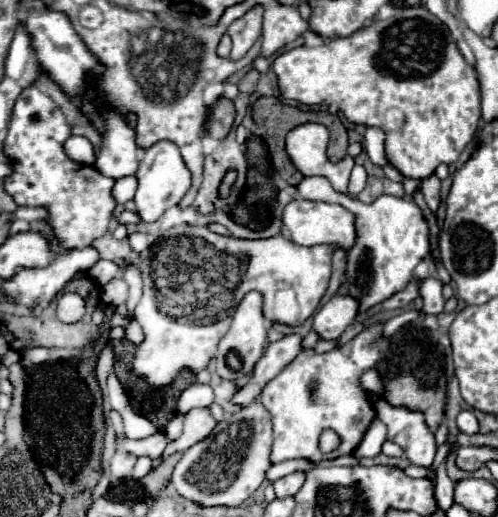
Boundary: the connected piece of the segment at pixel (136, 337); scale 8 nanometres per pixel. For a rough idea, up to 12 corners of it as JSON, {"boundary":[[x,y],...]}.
{"boundary":[[136,320],[126,324],[126,338],[132,344],[144,342],[142,328]]}

